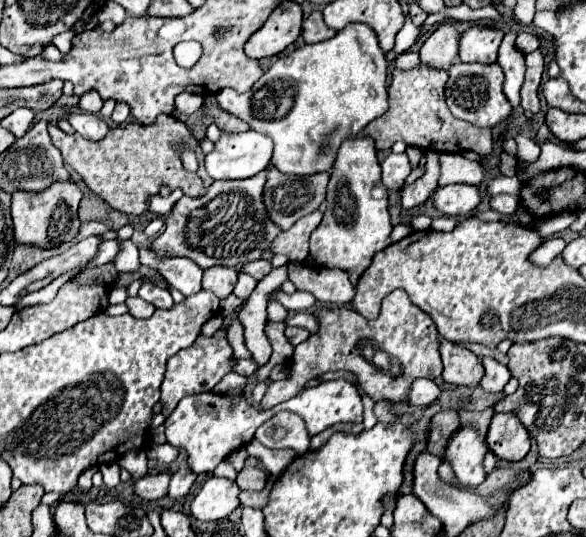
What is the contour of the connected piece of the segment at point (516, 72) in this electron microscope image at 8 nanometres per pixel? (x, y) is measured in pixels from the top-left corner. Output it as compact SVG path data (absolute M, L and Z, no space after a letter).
M508 32L500 44L500 52L498 52L498 64L504 70L506 82L504 82L504 94L508 98L508 102L518 108L520 106L520 88L524 82L524 54L520 50L516 50L514 46L516 40L516 32Z

